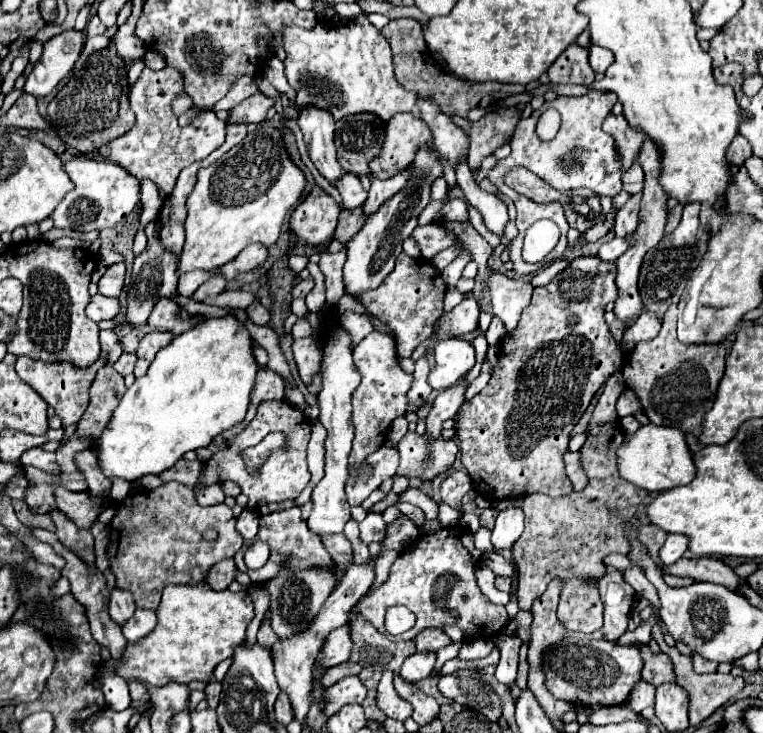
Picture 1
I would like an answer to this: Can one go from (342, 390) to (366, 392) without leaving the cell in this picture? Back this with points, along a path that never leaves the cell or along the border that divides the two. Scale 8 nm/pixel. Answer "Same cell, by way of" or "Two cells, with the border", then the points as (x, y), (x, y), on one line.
Two cells, with the border (349, 471), (349, 455), (352, 451), (355, 436), (355, 428), (352, 422), (351, 397), (360, 383), (359, 372), (354, 366), (353, 349)

